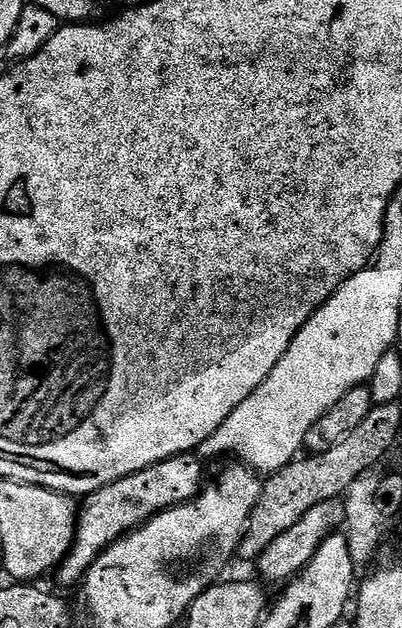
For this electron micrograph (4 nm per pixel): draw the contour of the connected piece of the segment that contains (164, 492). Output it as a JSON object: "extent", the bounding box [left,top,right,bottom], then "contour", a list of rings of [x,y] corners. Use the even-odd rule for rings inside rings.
{"extent":[57,453,205,584],"contour":[[[195,453],[174,455],[137,473],[126,475],[124,479],[113,481],[101,490],[86,496],[82,500],[83,507],[81,503],[77,511],[75,544],[57,568],[60,581],[78,584],[102,551],[122,539],[128,531],[150,519],[157,511],[173,507],[176,503],[194,500],[205,483],[202,461],[204,462]]]}

